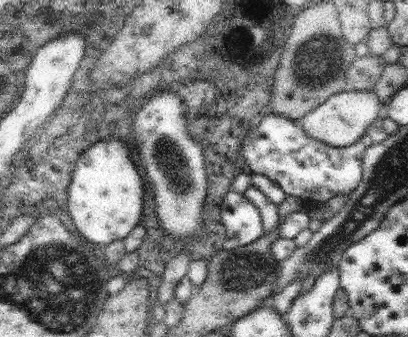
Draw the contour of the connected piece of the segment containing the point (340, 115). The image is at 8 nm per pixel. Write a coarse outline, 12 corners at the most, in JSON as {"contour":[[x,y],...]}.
{"contour":[[347,88],[298,121],[309,136],[344,148],[378,118],[373,90]]}

